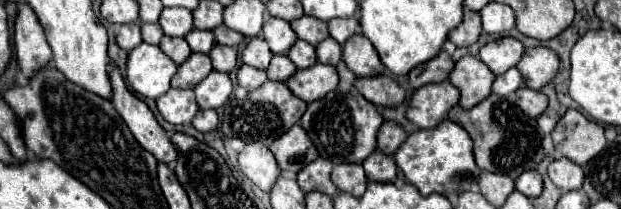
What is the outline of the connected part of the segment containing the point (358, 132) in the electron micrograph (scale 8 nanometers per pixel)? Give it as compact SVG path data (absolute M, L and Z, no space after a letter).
M333 90L325 98L307 104L307 112L301 118L301 126L319 150L319 156L333 164L361 164L377 148L377 132L383 124L383 116L375 104L367 102L357 90L341 92Z

